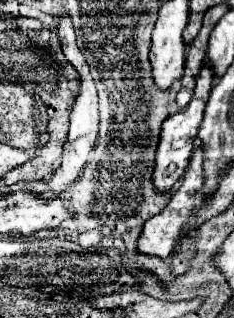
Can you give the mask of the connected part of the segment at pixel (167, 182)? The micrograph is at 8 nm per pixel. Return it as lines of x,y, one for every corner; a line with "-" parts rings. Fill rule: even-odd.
203,65
201,73
197,77
197,87
195,87
195,93
193,93
189,105
185,109
177,111
175,115
167,117
161,125
161,143
159,143
157,157
155,157
155,189
159,189
159,191
173,189
175,183
179,181
179,177
183,175
189,159
191,159
191,153
195,147
195,137
197,137
199,125
203,121
203,111
205,111
207,97
211,91
211,81
213,81
213,71
209,65
-
203,71
209,71
209,73
203,73

